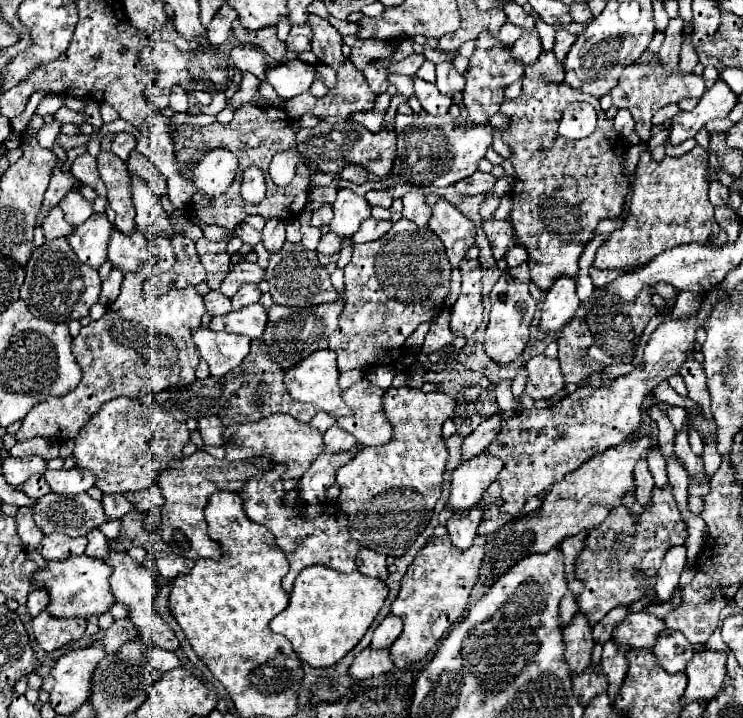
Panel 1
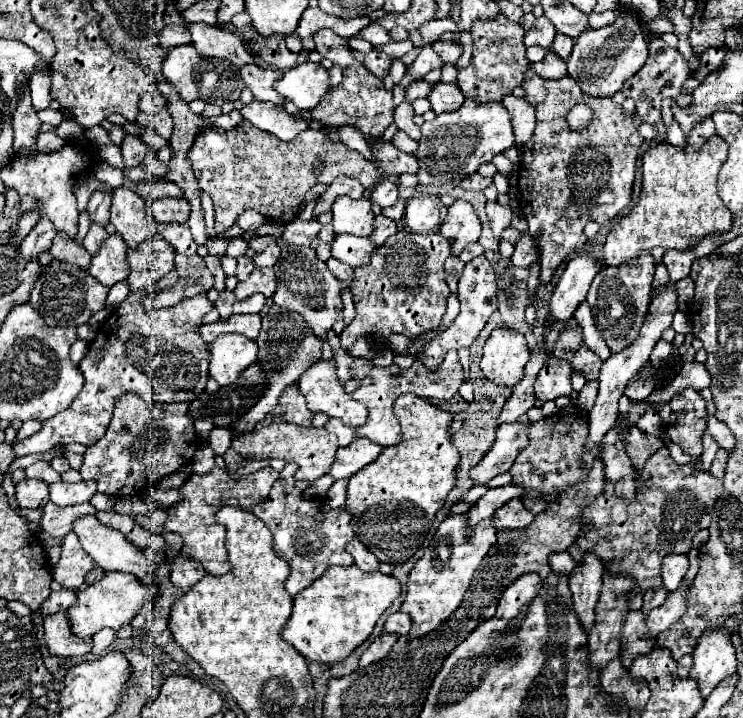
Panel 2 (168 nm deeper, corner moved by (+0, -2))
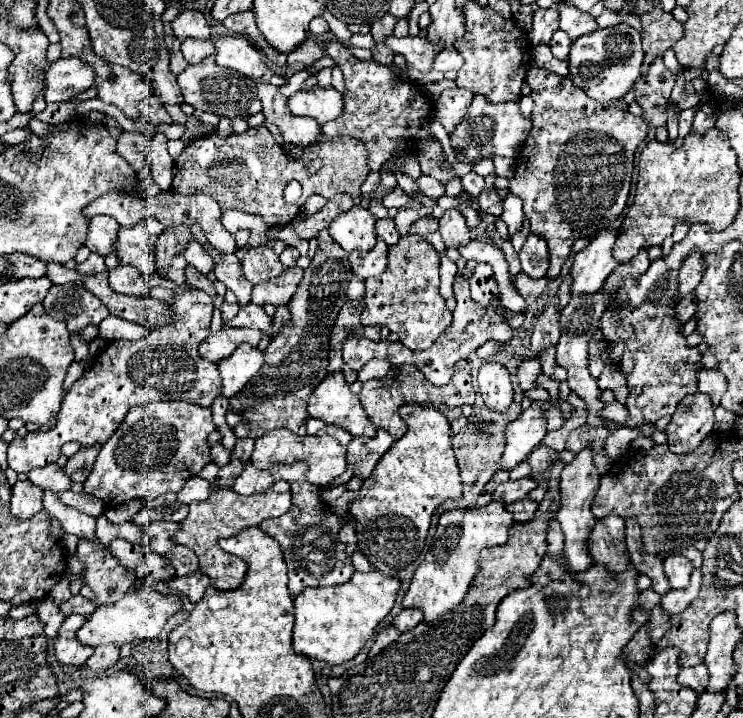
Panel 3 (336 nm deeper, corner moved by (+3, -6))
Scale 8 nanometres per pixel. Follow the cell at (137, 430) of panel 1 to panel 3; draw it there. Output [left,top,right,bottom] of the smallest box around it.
[83,402,215,504]

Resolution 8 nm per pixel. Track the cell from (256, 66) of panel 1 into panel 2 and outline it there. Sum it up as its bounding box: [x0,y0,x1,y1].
[240,66,284,106]

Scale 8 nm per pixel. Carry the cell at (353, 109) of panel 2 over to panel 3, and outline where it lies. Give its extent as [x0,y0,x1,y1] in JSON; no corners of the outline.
[323,40,433,172]

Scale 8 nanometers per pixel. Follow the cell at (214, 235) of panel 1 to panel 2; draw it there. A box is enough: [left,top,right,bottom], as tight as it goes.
[150,198,190,224]

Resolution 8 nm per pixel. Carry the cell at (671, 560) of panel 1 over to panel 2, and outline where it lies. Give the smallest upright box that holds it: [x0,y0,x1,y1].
[662,554,688,592]

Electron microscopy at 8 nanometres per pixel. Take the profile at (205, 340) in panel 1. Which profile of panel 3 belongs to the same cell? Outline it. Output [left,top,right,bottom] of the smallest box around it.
[217,344,263,398]

